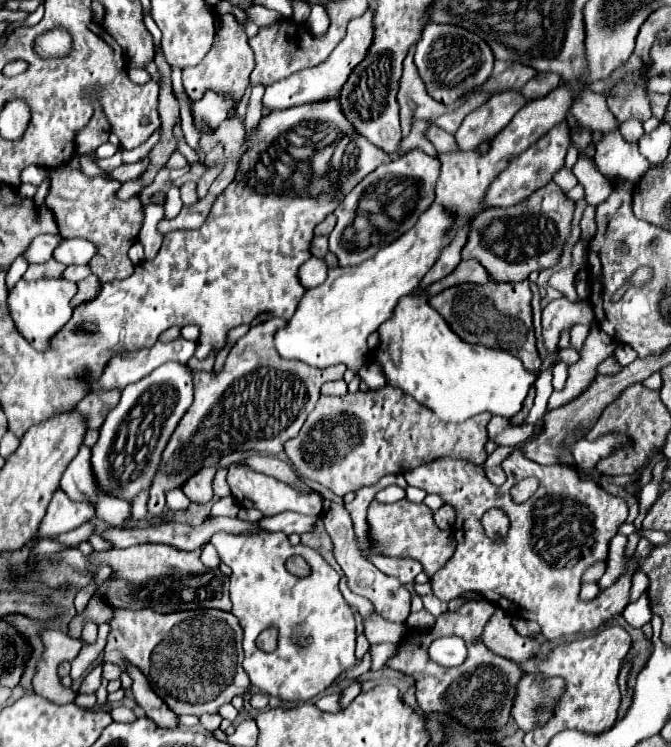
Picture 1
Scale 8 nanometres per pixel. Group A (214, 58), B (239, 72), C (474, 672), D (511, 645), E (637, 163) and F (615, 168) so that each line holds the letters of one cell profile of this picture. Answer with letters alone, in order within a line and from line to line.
A B
C
D
E F

